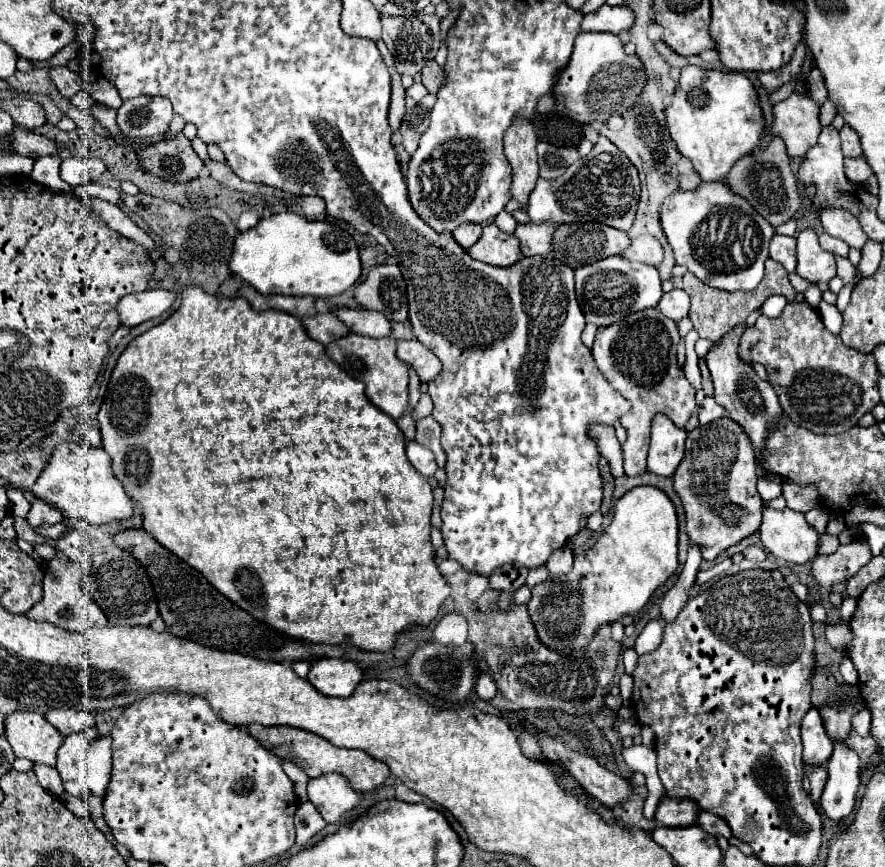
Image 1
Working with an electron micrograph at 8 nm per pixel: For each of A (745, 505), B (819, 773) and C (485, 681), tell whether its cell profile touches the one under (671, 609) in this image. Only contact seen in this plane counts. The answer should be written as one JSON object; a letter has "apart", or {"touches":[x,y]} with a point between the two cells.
{"A":{"touches":[699,549]},"B":"apart","C":"apart"}

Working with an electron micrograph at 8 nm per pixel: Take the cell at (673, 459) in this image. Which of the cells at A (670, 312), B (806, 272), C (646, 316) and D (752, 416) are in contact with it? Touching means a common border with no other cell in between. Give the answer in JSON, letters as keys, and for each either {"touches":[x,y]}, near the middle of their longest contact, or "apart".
{"A":"apart","B":"apart","C":{"touches":[650,434]},"D":"apart"}

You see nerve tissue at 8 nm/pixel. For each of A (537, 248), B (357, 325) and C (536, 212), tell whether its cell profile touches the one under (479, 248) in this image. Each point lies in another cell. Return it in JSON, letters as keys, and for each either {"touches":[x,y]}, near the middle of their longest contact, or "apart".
{"A":{"touches":[519,243]},"B":"apart","C":"apart"}

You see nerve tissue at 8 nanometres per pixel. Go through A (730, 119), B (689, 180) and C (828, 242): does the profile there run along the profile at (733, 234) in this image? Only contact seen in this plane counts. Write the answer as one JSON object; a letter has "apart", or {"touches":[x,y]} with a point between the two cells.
{"A":{"touches":[712,181]},"B":{"touches":[691,189]},"C":"apart"}

